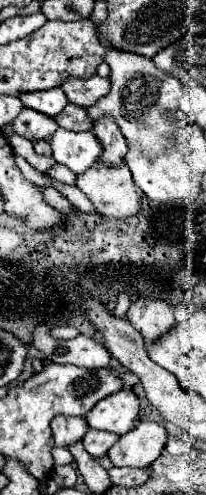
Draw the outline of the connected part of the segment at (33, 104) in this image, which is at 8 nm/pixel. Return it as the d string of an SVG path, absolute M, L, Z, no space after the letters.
M53 88L49 92L29 92L29 96L21 96L21 102L27 108L37 110L41 114L47 114L51 118L61 114L63 108L67 106L67 98L61 92L61 88Z

